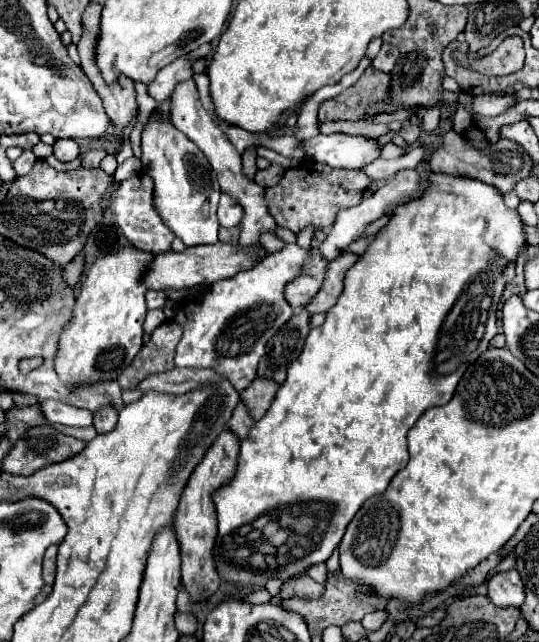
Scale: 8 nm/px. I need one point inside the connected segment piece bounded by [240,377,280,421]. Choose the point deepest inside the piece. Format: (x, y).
(259, 395)

